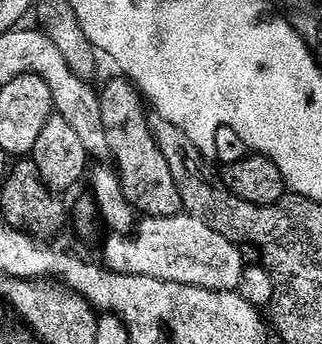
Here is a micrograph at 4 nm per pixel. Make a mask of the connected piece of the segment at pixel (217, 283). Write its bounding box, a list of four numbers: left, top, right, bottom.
[105,214,246,292]

